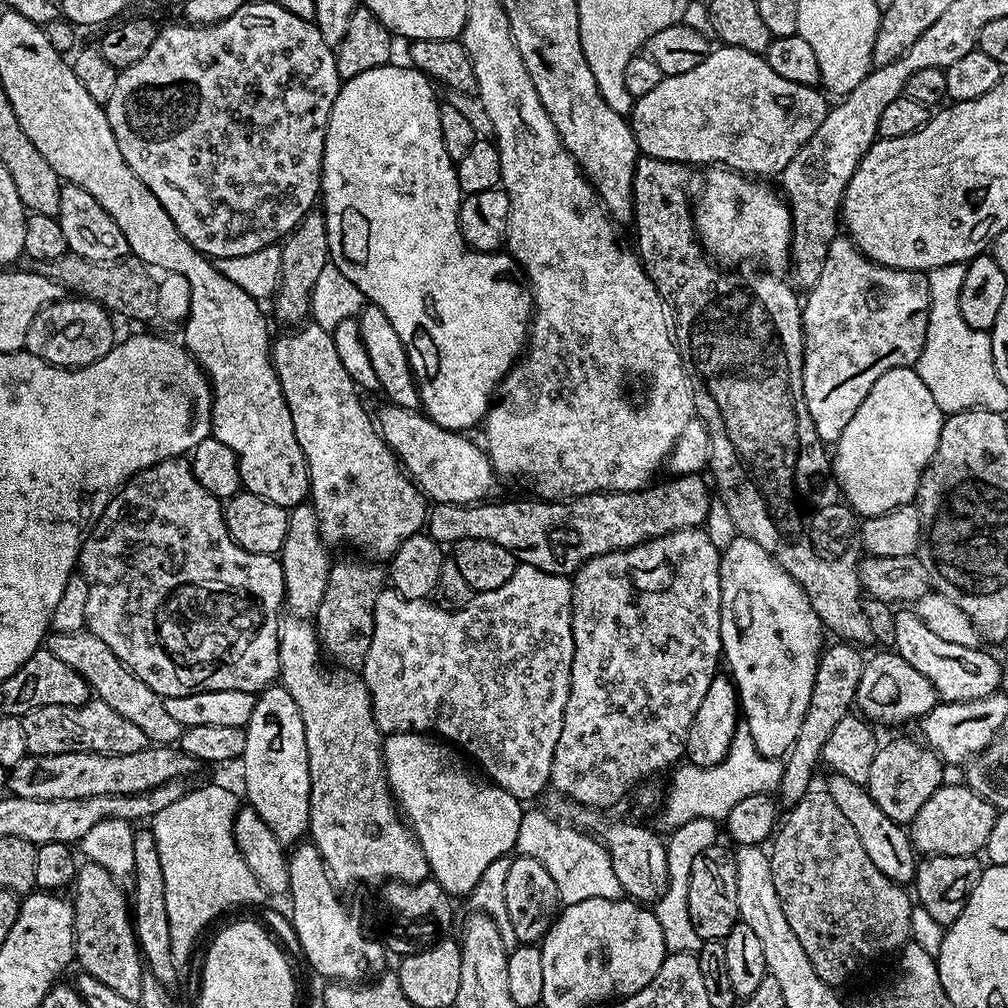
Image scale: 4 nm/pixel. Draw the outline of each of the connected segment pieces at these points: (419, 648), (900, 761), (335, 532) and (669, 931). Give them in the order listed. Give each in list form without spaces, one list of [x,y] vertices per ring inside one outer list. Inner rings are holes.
[[[517,563],[510,582],[498,586],[498,590],[477,592],[467,604],[453,608],[448,606],[439,608],[438,605],[432,603],[431,599],[411,600],[391,586],[385,587],[384,592],[378,594],[378,602],[374,602],[374,638],[370,638],[370,650],[366,650],[362,679],[368,688],[374,722],[378,730],[382,734],[393,732],[435,734],[451,742],[473,761],[476,759],[484,767],[483,775],[502,790],[514,794],[516,800],[527,802],[527,800],[534,799],[536,795],[539,797],[545,791],[543,788],[549,787],[552,778],[554,746],[558,746],[558,738],[562,735],[562,718],[566,714],[566,698],[570,698],[570,670],[574,662],[572,580],[567,576],[538,570],[529,564]]]
[[[892,740],[889,744],[881,743],[874,754],[874,763],[870,766],[870,778],[866,785],[870,798],[874,798],[879,808],[896,824],[907,825],[922,808],[926,798],[930,798],[930,794],[934,794],[934,790],[938,790],[946,780],[944,761],[927,744],[916,740]]]
[[[304,322],[285,332],[288,332],[285,336],[271,341],[272,365],[276,368],[286,406],[290,406],[294,438],[298,438],[298,446],[302,446],[306,458],[310,503],[316,510],[324,542],[329,546],[349,544],[352,548],[361,548],[364,551],[361,553],[372,558],[391,558],[406,538],[417,535],[427,525],[429,501],[380,436],[373,413],[371,416],[364,409],[357,383],[338,358],[333,333],[315,322]]]
[[[690,818],[688,822],[682,822],[682,826],[672,828],[666,836],[666,874],[668,881],[666,882],[666,890],[660,897],[654,901],[654,911],[658,918],[658,926],[662,926],[662,938],[664,939],[664,947],[668,952],[694,952],[700,951],[702,943],[698,930],[694,930],[694,926],[690,922],[690,866],[694,866],[694,858],[698,858],[698,854],[702,854],[702,850],[706,850],[706,846],[717,843],[716,828],[718,832],[717,821],[710,818]]]

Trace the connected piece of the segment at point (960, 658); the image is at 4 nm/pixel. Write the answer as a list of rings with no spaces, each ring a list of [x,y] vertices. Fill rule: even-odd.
[[[900,610],[895,615],[894,650],[906,658],[906,662],[910,662],[918,674],[928,679],[941,701],[970,702],[974,698],[993,696],[1001,687],[1000,664],[990,653],[984,652],[983,647],[958,646],[958,642],[938,638],[938,634],[934,634],[934,630],[930,630],[930,626],[918,618],[915,610]]]

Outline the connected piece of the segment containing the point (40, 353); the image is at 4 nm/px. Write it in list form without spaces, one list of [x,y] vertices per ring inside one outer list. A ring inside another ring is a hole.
[[[61,298],[34,314],[30,330],[26,330],[24,348],[30,354],[59,368],[84,368],[98,362],[98,358],[106,355],[112,345],[117,343],[118,335],[112,329],[111,319],[113,317],[108,309],[97,304],[95,300]]]

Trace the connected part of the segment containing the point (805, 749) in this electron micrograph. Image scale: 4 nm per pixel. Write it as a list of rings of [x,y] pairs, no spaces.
[[[832,642],[829,648],[827,645],[821,651],[814,674],[814,690],[810,690],[810,706],[806,706],[806,715],[802,718],[798,738],[794,738],[794,746],[782,760],[783,768],[778,789],[781,805],[796,804],[813,787],[812,767],[821,763],[826,738],[830,738],[830,730],[834,730],[834,726],[838,726],[838,722],[842,722],[842,718],[846,718],[853,711],[858,678],[862,676],[865,661],[860,652],[861,649],[857,645],[847,642]]]

